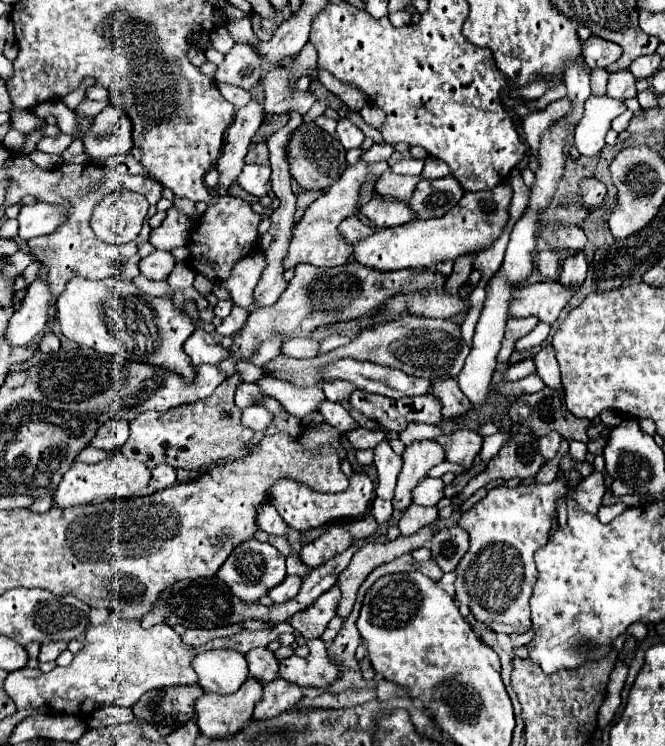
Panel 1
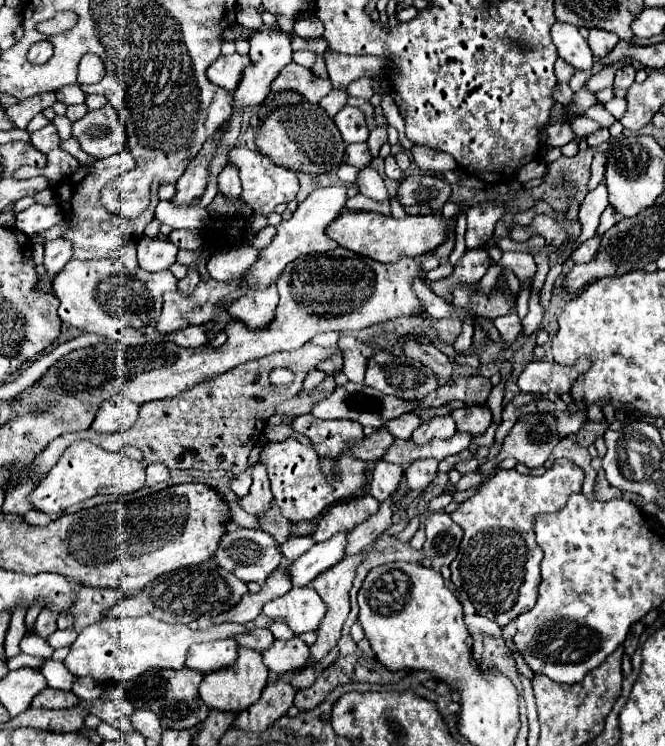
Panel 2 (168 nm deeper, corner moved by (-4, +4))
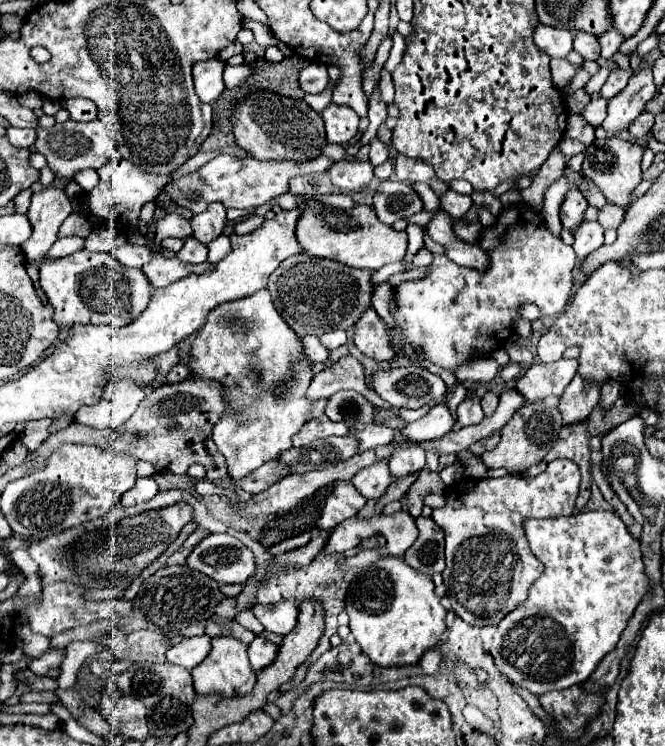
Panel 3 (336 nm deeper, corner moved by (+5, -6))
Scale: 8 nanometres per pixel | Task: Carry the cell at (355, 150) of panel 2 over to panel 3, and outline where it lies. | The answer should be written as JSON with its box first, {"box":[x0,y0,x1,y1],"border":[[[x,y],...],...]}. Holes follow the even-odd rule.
{"box":[161,155,331,215],"border":[[[217,155],[211,161],[207,161],[203,167],[199,167],[197,171],[165,185],[161,191],[169,195],[169,199],[183,207],[189,209],[193,215],[205,211],[211,203],[223,203],[227,209],[257,209],[261,205],[265,205],[267,201],[271,201],[277,195],[287,193],[287,181],[295,175],[305,175],[305,173],[323,173],[331,167],[331,159],[325,155],[319,155],[307,163],[291,163],[289,159],[285,161],[259,161],[259,159],[239,159],[239,157],[231,157],[231,155]],[[187,189],[195,189],[201,191],[201,199],[191,203],[187,197],[183,197],[183,193]]]}

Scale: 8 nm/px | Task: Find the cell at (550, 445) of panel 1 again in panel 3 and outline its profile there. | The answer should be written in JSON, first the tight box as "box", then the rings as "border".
{"box":[559,375,601,425],"border":[[[575,375],[575,379],[567,385],[559,401],[563,423],[571,425],[571,423],[585,421],[595,409],[595,405],[599,403],[599,395],[601,395],[599,385],[585,381],[581,375]]]}

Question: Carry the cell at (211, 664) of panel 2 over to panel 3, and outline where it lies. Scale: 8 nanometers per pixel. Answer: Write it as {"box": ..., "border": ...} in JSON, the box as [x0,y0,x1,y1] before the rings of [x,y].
{"box":[167,635,211,671],"border":[[[209,635],[185,637],[167,649],[167,661],[191,671],[207,657],[209,651],[211,651],[211,637]]]}

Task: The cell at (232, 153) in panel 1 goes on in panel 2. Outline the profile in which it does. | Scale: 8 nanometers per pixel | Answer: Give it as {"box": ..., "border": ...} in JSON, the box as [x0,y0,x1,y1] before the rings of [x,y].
{"box":[218,163,242,199],"border":[[[228,163],[222,173],[218,175],[218,189],[220,193],[226,197],[226,199],[238,199],[240,193],[242,193],[242,187],[240,187],[240,177],[234,169],[232,163]]]}

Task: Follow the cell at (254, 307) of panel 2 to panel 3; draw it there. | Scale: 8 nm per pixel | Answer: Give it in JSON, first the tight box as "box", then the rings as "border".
{"box":[189,289,315,479],"border":[[[267,289],[257,291],[247,299],[225,303],[225,307],[215,307],[215,311],[207,315],[207,323],[199,327],[199,333],[191,343],[189,371],[195,377],[219,381],[227,407],[235,407],[225,413],[213,427],[213,441],[227,459],[229,475],[233,479],[249,475],[253,469],[275,459],[283,449],[293,447],[291,437],[301,431],[315,405],[313,399],[307,399],[307,387],[315,375],[311,371],[311,361],[307,355],[303,355],[303,343],[299,335],[287,327],[285,319],[275,309]]]}

